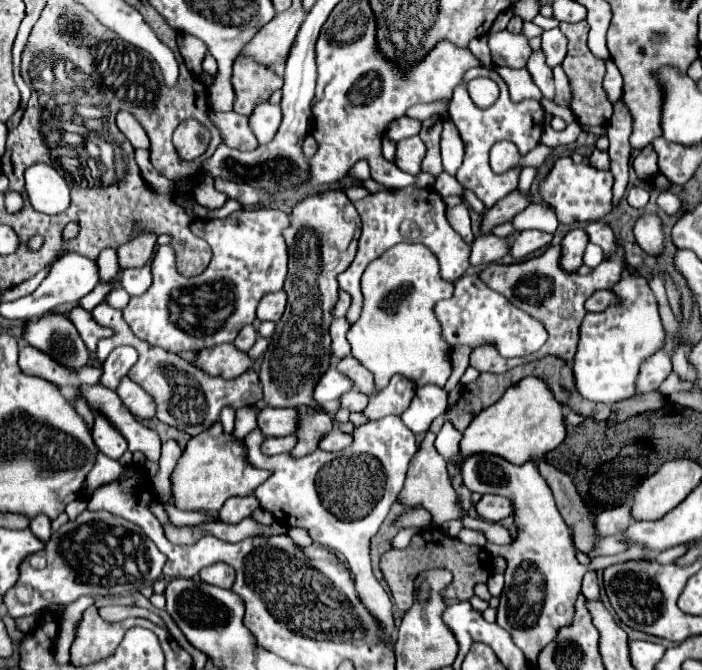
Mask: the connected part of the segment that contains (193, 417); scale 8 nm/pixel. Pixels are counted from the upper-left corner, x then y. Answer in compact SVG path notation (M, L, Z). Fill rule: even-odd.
M102 301L100 305L96 305L92 311L92 317L96 319L96 323L110 327L114 331L112 337L102 339L98 343L98 349L96 349L98 361L104 361L114 347L120 347L120 345L134 347L138 351L138 361L130 369L128 377L134 383L138 383L140 387L144 387L154 397L154 401L158 405L156 419L160 419L162 423L166 423L170 427L176 427L194 437L218 421L222 407L240 409L240 407L250 407L262 399L260 379L254 369L248 369L246 373L242 373L240 377L236 377L232 381L224 381L222 377L210 377L210 375L202 373L200 369L196 369L192 363L180 359L178 355L168 353L160 347L152 347L146 341L140 341L128 327L128 323L122 319L122 311L110 307L108 303Z

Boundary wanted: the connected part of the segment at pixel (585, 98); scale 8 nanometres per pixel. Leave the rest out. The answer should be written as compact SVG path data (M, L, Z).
M578 21L578 23L560 23L560 31L568 37L568 53L566 59L562 63L568 81L570 81L570 91L572 91L572 101L570 101L570 111L574 113L574 117L578 119L580 125L606 125L612 117L612 103L608 101L604 89L602 89L602 77L604 77L604 61L594 57L592 51L586 45L586 37L588 37L588 23L586 21Z

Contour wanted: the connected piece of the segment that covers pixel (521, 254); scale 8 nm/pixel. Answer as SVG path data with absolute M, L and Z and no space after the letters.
M520 231L520 233L516 233L508 253L514 259L524 259L530 253L546 247L550 243L550 239L552 239L552 235L544 233L544 231Z

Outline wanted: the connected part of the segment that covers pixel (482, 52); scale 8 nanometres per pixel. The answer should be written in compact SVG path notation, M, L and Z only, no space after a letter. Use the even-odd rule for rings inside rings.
M478 37L470 41L470 51L484 63L484 67L492 69L492 59L490 59L490 49L486 43L486 37Z

